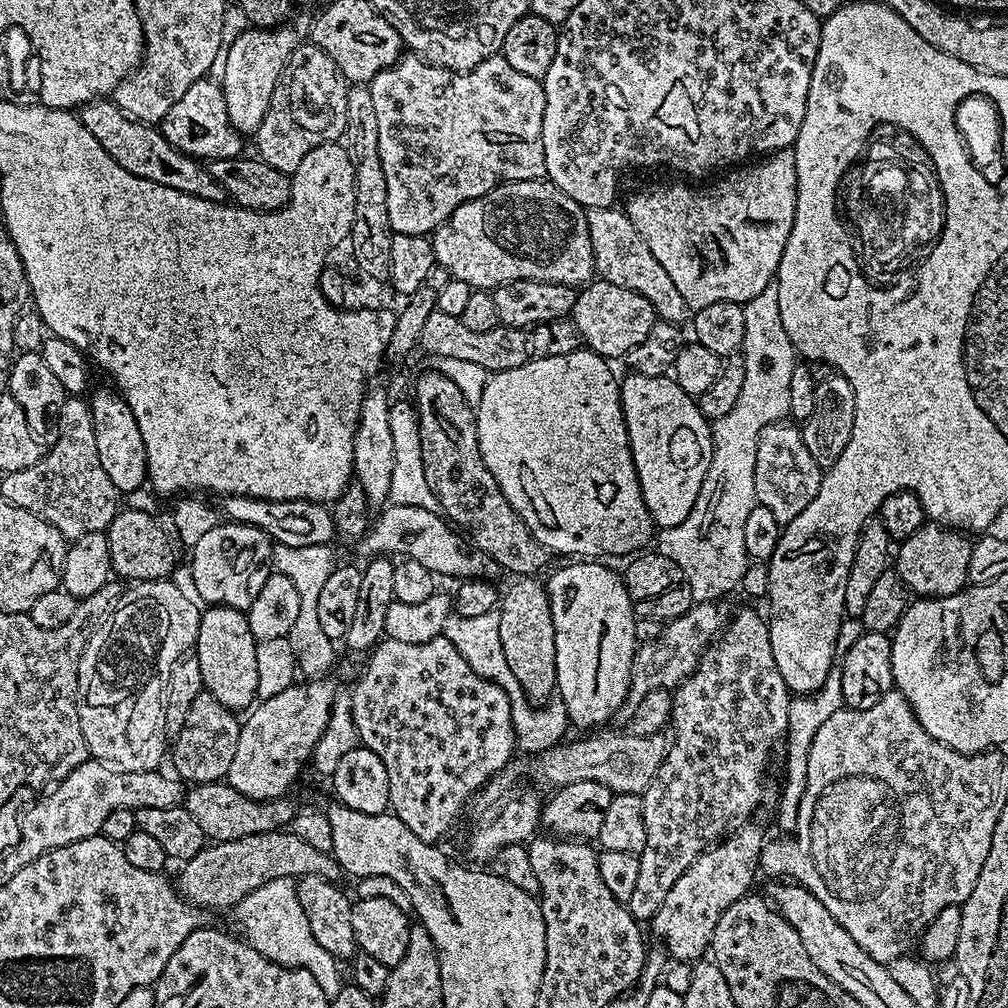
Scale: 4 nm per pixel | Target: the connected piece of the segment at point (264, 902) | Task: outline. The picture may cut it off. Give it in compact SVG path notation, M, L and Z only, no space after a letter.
M293 877L266 881L240 900L234 908L234 916L244 916L239 927L245 932L243 935L247 943L257 948L267 960L282 964L285 968L306 969L310 974L314 974L314 982L322 986L322 994L331 998L336 996L342 987L341 965L335 956L331 956L329 952L322 950L322 946L318 946L318 942L314 942L314 934L310 934L310 922L306 914L302 914L302 902L298 902L296 885L297 881Z

